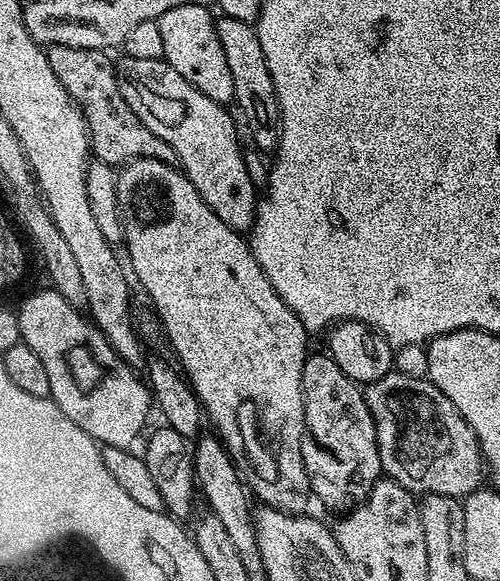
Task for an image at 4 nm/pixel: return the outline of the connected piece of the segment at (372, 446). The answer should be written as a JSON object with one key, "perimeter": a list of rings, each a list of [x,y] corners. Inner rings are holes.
{"perimeter":[[[311,353],[302,369],[302,407],[304,408],[305,433],[322,450],[310,450],[306,454],[306,478],[314,494],[330,510],[346,512],[359,505],[370,494],[375,482],[383,477],[382,461],[376,444],[376,428],[372,412],[366,403],[363,387],[352,381],[336,364],[329,353]]]}

